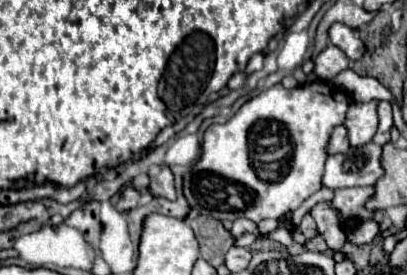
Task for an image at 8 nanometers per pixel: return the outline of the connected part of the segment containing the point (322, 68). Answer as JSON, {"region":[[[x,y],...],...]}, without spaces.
{"region":[[[328,44],[326,50],[322,50],[316,58],[314,58],[314,74],[320,80],[332,80],[338,72],[346,70],[350,66],[350,60],[344,56],[344,52],[340,48],[336,48],[334,44]]]}

